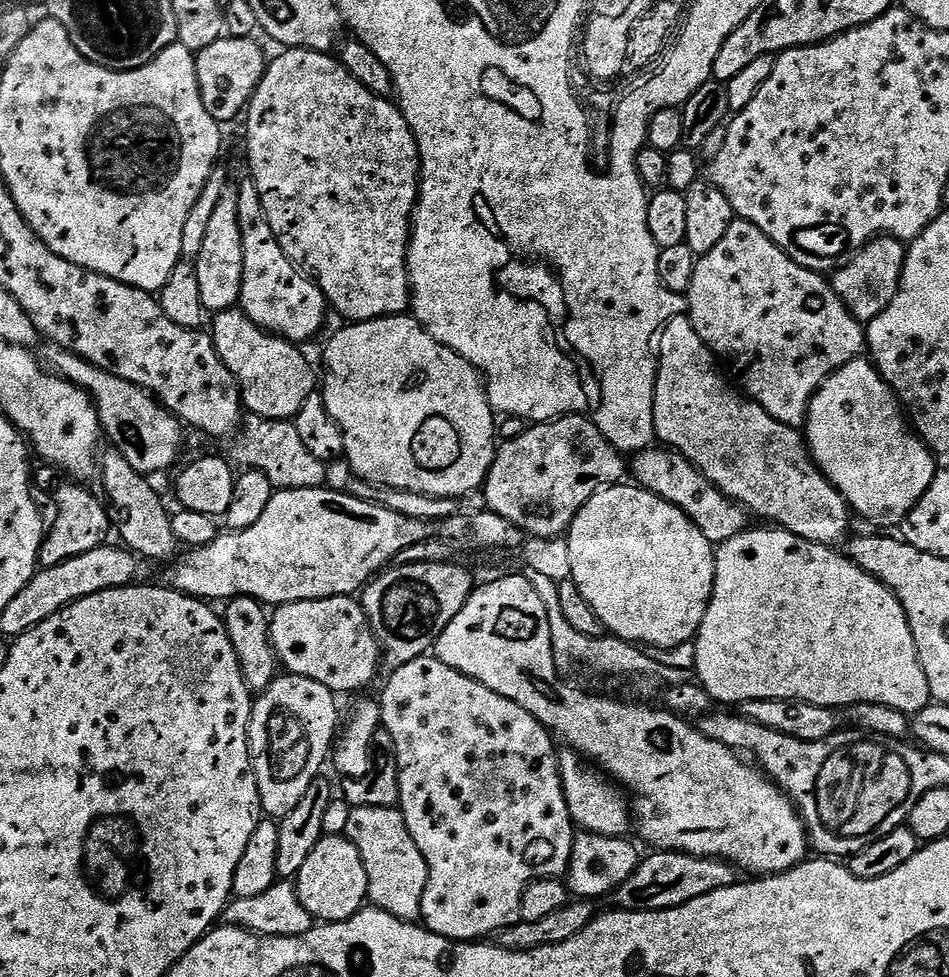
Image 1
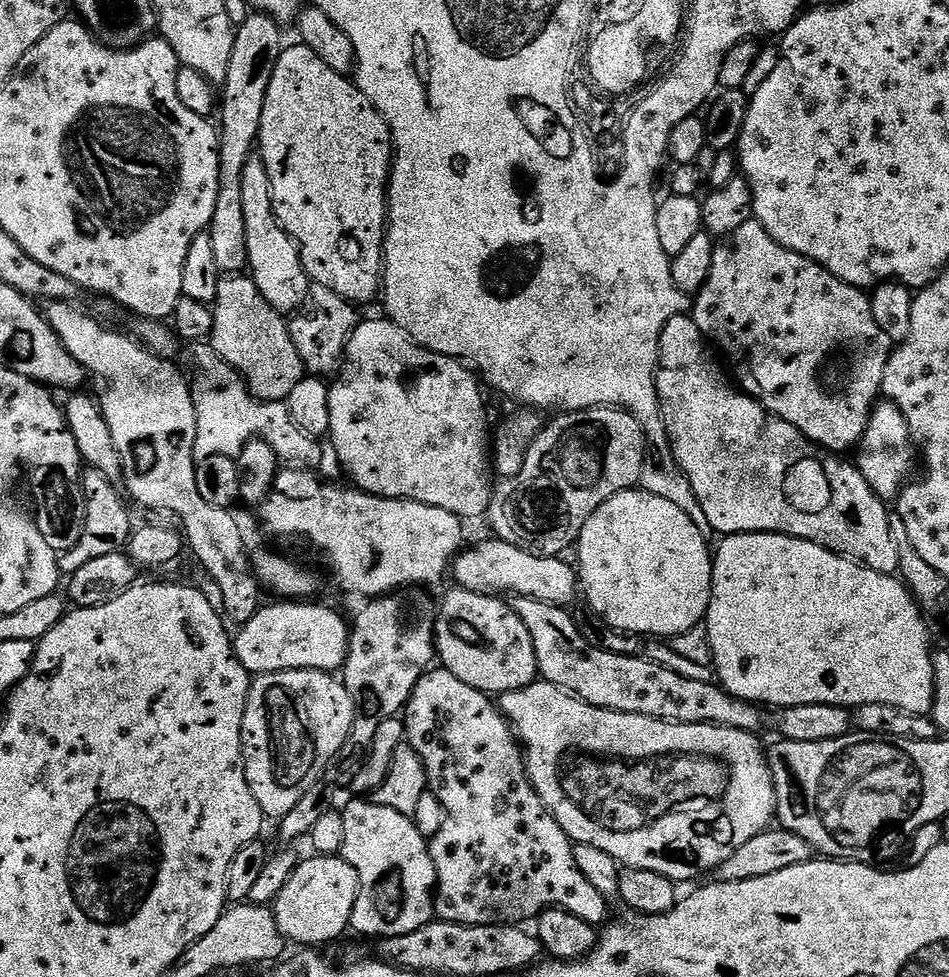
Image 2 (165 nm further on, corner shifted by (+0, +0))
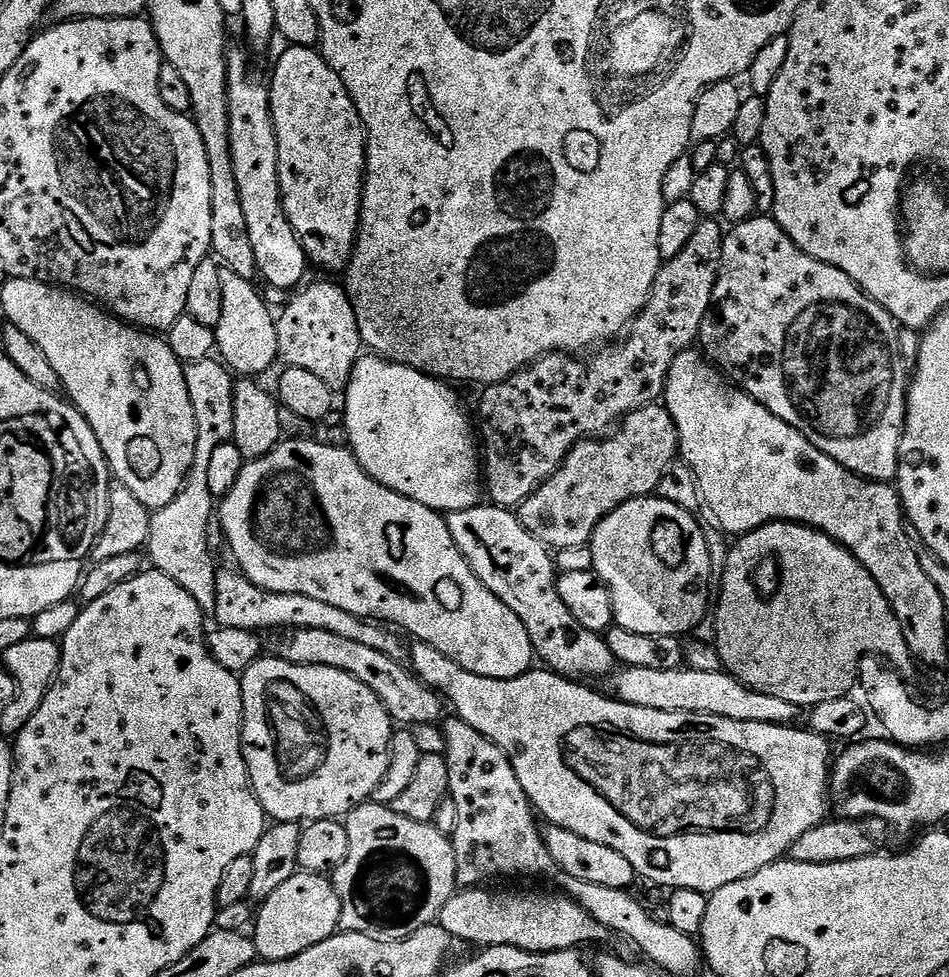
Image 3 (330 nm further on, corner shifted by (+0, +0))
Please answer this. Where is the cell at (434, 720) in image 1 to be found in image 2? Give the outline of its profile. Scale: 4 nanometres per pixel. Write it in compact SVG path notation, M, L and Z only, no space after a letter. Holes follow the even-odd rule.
M436 666L425 672L418 682L418 686L414 686L408 704L402 713L402 719L406 742L410 746L414 746L414 750L418 750L418 756L422 758L426 766L431 795L433 797L436 795L436 800L440 803L441 810L444 811L444 821L441 822L436 837L431 837L430 840L432 861L436 867L434 912L439 919L449 920L455 924L477 924L478 926L486 926L487 924L520 926L525 922L535 921L536 917L541 912L545 912L547 908L565 908L570 914L582 918L582 922L593 926L603 925L609 919L609 917L607 918L608 904L604 901L603 894L596 889L599 887L588 879L587 871L583 867L580 869L581 861L577 857L574 841L567 836L562 830L562 826L558 826L556 819L549 814L548 807L544 805L542 798L538 798L538 794L528 777L528 768L524 764L522 745L517 740L512 725L508 723L504 713L500 711L497 701L489 693L480 692L474 686L466 686L466 682L462 682L462 678L454 678L454 674L447 672L444 667Z

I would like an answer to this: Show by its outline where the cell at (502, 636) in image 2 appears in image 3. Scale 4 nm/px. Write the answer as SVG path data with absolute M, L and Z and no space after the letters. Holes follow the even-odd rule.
M281 439L280 445L274 450L270 450L270 454L257 460L247 461L242 474L238 474L238 482L234 482L234 490L227 492L219 501L218 522L220 518L220 524L224 527L224 536L228 539L229 546L232 547L233 558L240 563L238 568L243 576L254 586L261 587L262 590L276 591L278 594L309 595L310 598L316 598L321 602L329 603L330 606L338 607L339 610L359 616L365 622L375 620L387 622L389 625L403 630L409 637L416 636L412 638L415 638L419 643L434 646L434 650L442 650L442 654L446 654L446 658L458 662L458 666L479 676L509 680L518 678L523 672L529 671L534 664L534 653L530 634L526 634L526 626L522 626L518 614L514 614L514 610L510 610L510 606L506 606L490 590L486 590L486 586L474 574L474 570L466 562L466 558L458 550L458 546L450 534L447 519L441 513L430 510L402 494L374 482L374 478L370 478L370 474L366 474L366 470L362 470L355 454L347 447L341 446L339 443L325 444L319 439L316 439L317 441L312 439Z

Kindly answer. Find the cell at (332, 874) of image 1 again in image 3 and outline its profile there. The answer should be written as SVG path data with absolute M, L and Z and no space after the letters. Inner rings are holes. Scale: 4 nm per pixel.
M297 870L287 882L282 882L270 898L259 905L255 913L254 939L260 960L285 960L326 942L340 928L340 899L335 883L327 875Z

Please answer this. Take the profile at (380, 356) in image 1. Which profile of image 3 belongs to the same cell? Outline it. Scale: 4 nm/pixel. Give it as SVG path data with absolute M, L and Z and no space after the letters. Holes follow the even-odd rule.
M375 354L361 355L356 365L352 368L352 377L349 378L348 388L342 393L344 400L344 432L348 435L347 447L355 454L356 460L382 486L426 506L430 510L447 514L449 512L461 512L477 507L482 500L482 460L478 455L478 436L474 431L474 424L468 421L460 400L451 383L445 382L437 377L428 376L425 372L419 372L417 368L411 368L408 364L396 364L392 360L386 360L383 356Z

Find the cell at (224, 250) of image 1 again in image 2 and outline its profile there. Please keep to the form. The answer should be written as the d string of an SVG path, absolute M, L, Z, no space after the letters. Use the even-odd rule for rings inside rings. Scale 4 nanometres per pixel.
M249 14L246 22L239 24L234 50L230 54L230 70L218 100L220 189L218 202L214 206L214 218L206 231L210 234L214 258L224 274L240 274L248 267L246 214L242 214L242 170L260 139L262 106L266 106L266 90L270 90L270 78L274 78L274 66L278 66L282 51L280 32L281 25L267 14Z

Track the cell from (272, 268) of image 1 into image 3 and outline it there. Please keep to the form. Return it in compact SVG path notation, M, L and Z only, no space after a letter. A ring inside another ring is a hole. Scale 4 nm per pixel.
M233 51L228 57L228 109L230 110L230 154L234 158L234 178L238 178L238 194L242 194L242 210L246 213L246 226L250 229L250 242L254 246L254 258L256 259L256 271L259 279L265 280L272 288L292 288L296 290L305 283L304 275L310 269L310 261L304 252L300 240L294 234L294 230L290 226L290 222L286 218L286 210L284 209L284 199L280 197L280 179L278 178L278 142L274 134L274 122L272 121L272 111L270 110L270 102L268 101L269 85L260 81L260 76L256 72L252 72L252 68L248 65L248 60L242 53Z

